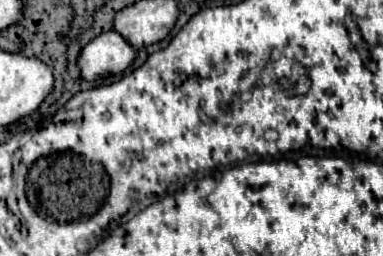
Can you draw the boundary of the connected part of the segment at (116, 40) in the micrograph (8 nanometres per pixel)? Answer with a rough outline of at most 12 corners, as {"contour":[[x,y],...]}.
{"contour":[[115,31],[89,41],[77,67],[83,81],[123,73],[135,59]]}

